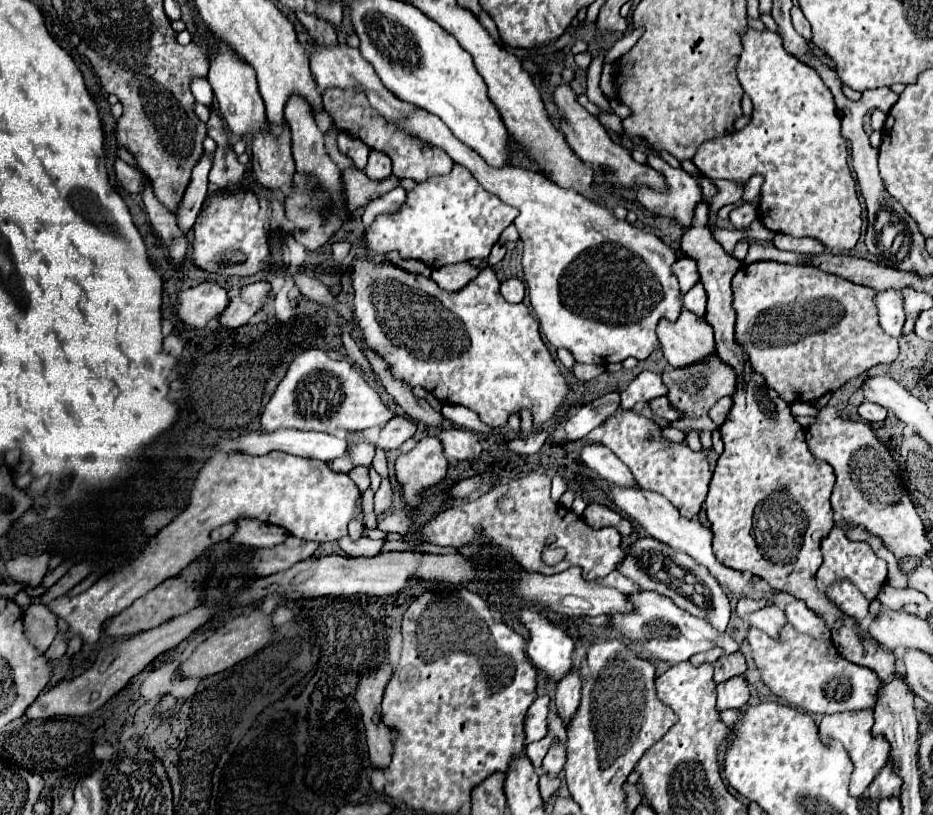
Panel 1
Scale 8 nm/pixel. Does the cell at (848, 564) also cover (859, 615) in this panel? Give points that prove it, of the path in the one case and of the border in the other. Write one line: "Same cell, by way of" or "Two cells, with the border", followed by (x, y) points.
Two cells, with the border (824, 590), (836, 582), (847, 580), (854, 584), (866, 597), (866, 600), (870, 602)

